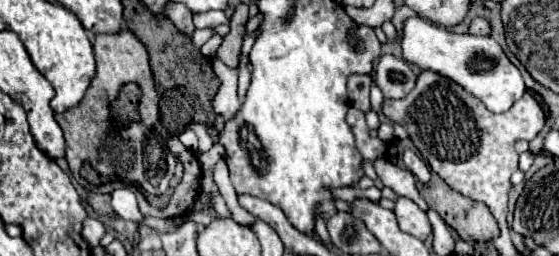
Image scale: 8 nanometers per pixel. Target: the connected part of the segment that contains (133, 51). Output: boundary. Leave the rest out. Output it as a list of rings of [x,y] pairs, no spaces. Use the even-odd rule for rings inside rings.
[[[121,29],[121,33],[97,33],[93,37],[93,53],[95,53],[97,71],[93,75],[89,89],[85,91],[85,97],[73,109],[67,109],[65,113],[55,113],[55,119],[63,129],[69,169],[83,187],[93,191],[101,191],[101,193],[111,191],[111,181],[103,185],[91,185],[79,173],[83,161],[89,161],[105,179],[117,177],[123,183],[137,185],[145,193],[161,195],[167,191],[169,181],[159,181],[159,169],[155,171],[155,175],[149,177],[149,163],[145,161],[145,143],[153,135],[153,127],[159,123],[159,97],[153,87],[147,49],[133,33],[129,33],[129,29]],[[123,83],[137,83],[141,87],[139,113],[145,111],[147,107],[147,117],[145,113],[141,113],[141,123],[131,123],[121,131],[113,131],[109,123],[109,101],[117,97],[117,91]]]

